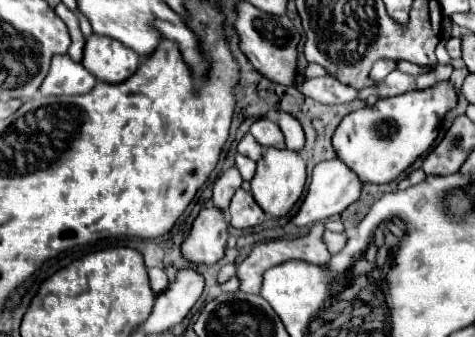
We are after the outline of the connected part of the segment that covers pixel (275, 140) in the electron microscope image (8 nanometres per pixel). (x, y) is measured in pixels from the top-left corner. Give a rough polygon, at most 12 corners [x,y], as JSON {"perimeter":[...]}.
{"perimeter":[[267,117],[251,125],[261,147],[285,149],[283,133]]}

